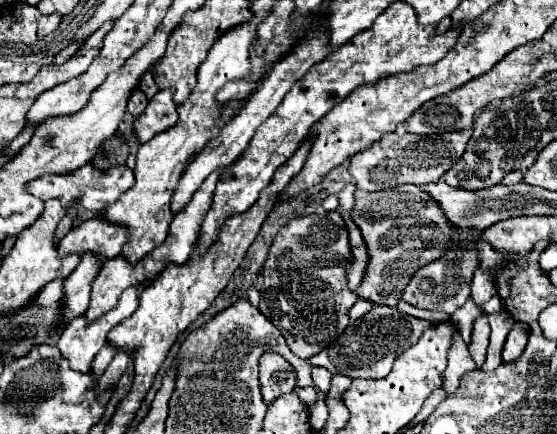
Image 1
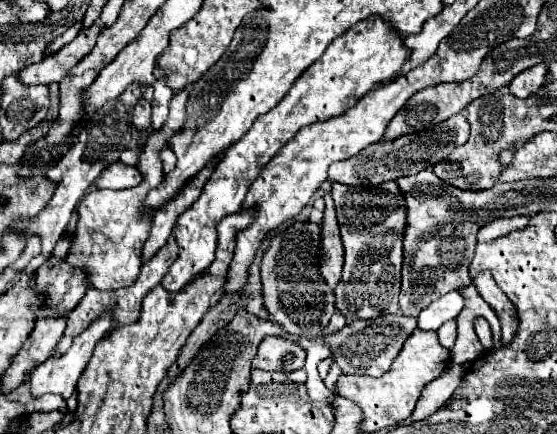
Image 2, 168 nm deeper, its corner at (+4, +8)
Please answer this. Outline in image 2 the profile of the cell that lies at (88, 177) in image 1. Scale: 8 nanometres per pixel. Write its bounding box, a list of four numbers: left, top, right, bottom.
[97,161,143,191]

